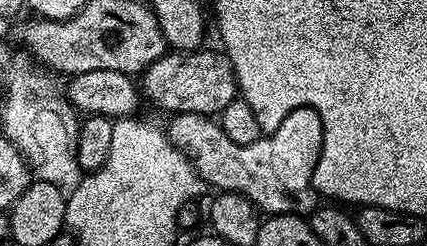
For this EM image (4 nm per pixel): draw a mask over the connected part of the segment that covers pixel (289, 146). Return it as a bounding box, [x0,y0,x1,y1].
[166,107,325,214]

